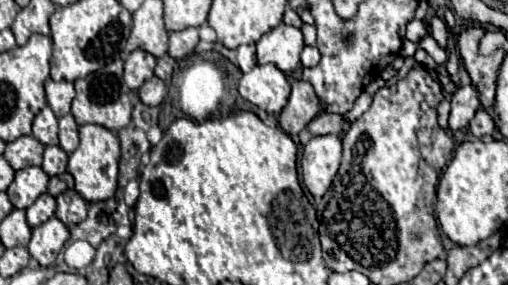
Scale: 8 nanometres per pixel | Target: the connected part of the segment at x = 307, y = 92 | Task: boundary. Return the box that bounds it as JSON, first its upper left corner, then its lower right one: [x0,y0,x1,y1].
[280,80,324,136]

